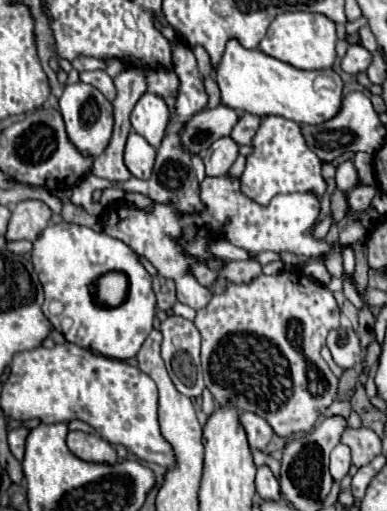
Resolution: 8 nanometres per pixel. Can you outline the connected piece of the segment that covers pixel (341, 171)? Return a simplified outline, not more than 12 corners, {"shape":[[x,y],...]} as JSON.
{"shape":[[351,161],[337,167],[337,187],[345,193],[357,185]]}

